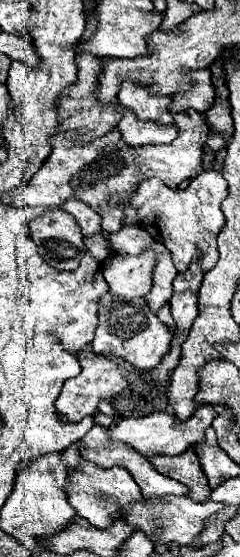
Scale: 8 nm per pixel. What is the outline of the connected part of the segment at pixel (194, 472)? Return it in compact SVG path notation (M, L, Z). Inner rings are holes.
M188 448L186 452L178 456L150 456L150 464L164 476L178 480L188 488L188 498L194 502L206 502L210 498L210 488L208 488L208 478L204 478L204 472L200 470L200 462L196 458L196 452Z

